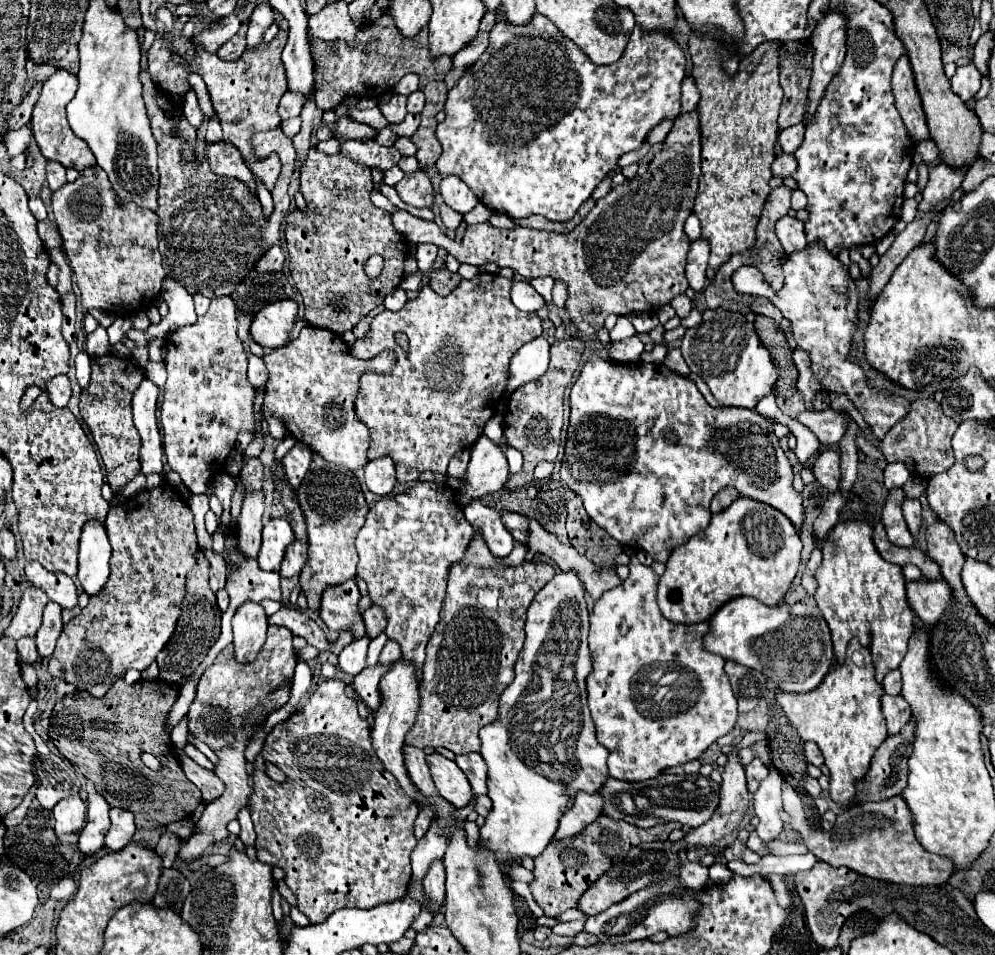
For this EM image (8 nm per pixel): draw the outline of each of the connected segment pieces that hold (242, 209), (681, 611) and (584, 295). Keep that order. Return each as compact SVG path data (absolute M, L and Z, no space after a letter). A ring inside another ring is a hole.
M143 94L143 98L147 104L151 130L159 146L161 186L159 208L155 214L159 218L159 250L163 256L163 268L167 276L181 282L189 294L203 294L207 298L231 294L239 284L239 278L255 268L259 256L263 256L271 244L279 244L281 220L289 212L287 188L295 170L293 142L283 134L281 128L275 130L275 152L279 154L283 168L273 188L275 212L269 220L265 220L261 202L251 200L251 196L243 192L243 184L233 184L233 180L219 180L219 176L211 176L207 158L197 158L195 162L185 164L181 148L183 144L195 144L197 148L199 140L195 128L185 118L181 118L179 134L175 134L173 118L163 114L155 96ZM187 172L195 172L195 176L191 176L191 188L187 188Z
M741 496L735 500L735 504L731 504L731 508L713 514L707 530L699 532L699 536L693 536L687 544L683 544L683 548L671 552L665 574L659 580L657 590L659 608L663 616L675 624L697 624L707 622L725 602L739 596L753 596L763 604L775 606L783 600L785 592L789 590L799 570L801 548L803 548L801 538L797 536L795 528L791 528L791 522L779 510Z
M691 112L689 116L677 116L673 130L663 142L663 150L651 160L647 172L641 178L625 180L623 184L613 186L609 194L597 200L591 212L583 218L583 222L575 226L575 230L569 234L539 232L521 226L511 230L499 230L493 228L489 222L485 222L485 224L467 226L465 240L457 242L449 240L435 222L425 222L421 218L407 214L405 210L397 210L395 214L391 214L393 224L409 242L413 244L431 242L439 248L445 248L461 264L483 266L487 262L495 262L499 268L511 268L527 280L541 276L563 280L569 288L569 298L565 306L567 314L571 316L573 324L581 330L581 334L595 336L597 330L603 326L605 316L629 314L629 312L657 312L661 306L669 304L677 294L683 294L689 286L683 272L689 248L683 224L691 214L693 200L697 196L697 180L701 174L701 134L697 120L699 120L697 112ZM593 308L601 308L601 312L595 314Z

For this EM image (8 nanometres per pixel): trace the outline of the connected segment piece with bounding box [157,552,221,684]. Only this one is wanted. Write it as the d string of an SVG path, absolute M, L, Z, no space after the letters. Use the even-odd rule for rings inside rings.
M197 552L197 566L187 572L187 594L183 598L183 610L177 620L175 632L167 646L159 652L157 664L159 664L159 678L173 684L189 674L203 662L209 648L219 638L219 624L221 624L221 612L215 602L215 594L209 588L209 562L203 556L203 552Z

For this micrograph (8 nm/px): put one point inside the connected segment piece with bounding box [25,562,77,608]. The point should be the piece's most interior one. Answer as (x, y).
(59, 588)

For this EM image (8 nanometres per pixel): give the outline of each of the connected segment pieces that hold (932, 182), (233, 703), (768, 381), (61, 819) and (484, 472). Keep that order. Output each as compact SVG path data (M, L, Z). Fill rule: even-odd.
M939 162L935 166L931 166L929 170L929 182L925 186L923 194L923 202L919 204L919 212L927 212L927 208L931 208L933 204L947 200L963 182L965 174L967 174L969 166L961 166L961 168L953 168L945 162Z
M269 626L267 642L263 650L259 652L255 664L235 664L233 648L225 646L221 654L215 658L215 662L203 672L197 684L197 696L187 714L189 732L201 742L205 742L211 750L231 744L231 732L239 724L243 724L243 716L247 716L247 712L251 712L251 708L255 708L255 704L263 700L267 692L293 680L297 658L295 658L291 640L293 640L293 634L287 628Z
M723 308L703 310L701 324L685 332L681 354L691 372L703 378L721 406L753 410L761 398L773 392L779 376L769 350L761 344L755 332L753 322L749 322L743 314L735 314Z
M75 794L75 796L63 798L63 800L59 800L55 804L53 806L53 816L55 816L55 832L57 832L57 836L79 832L79 828L83 828L83 824L85 824L87 806L79 798L79 794Z
M479 436L479 440L471 448L471 460L461 478L463 486L459 492L459 504L467 506L471 500L479 500L485 494L493 494L503 488L509 474L509 464L505 458L505 450L493 444L487 436Z

